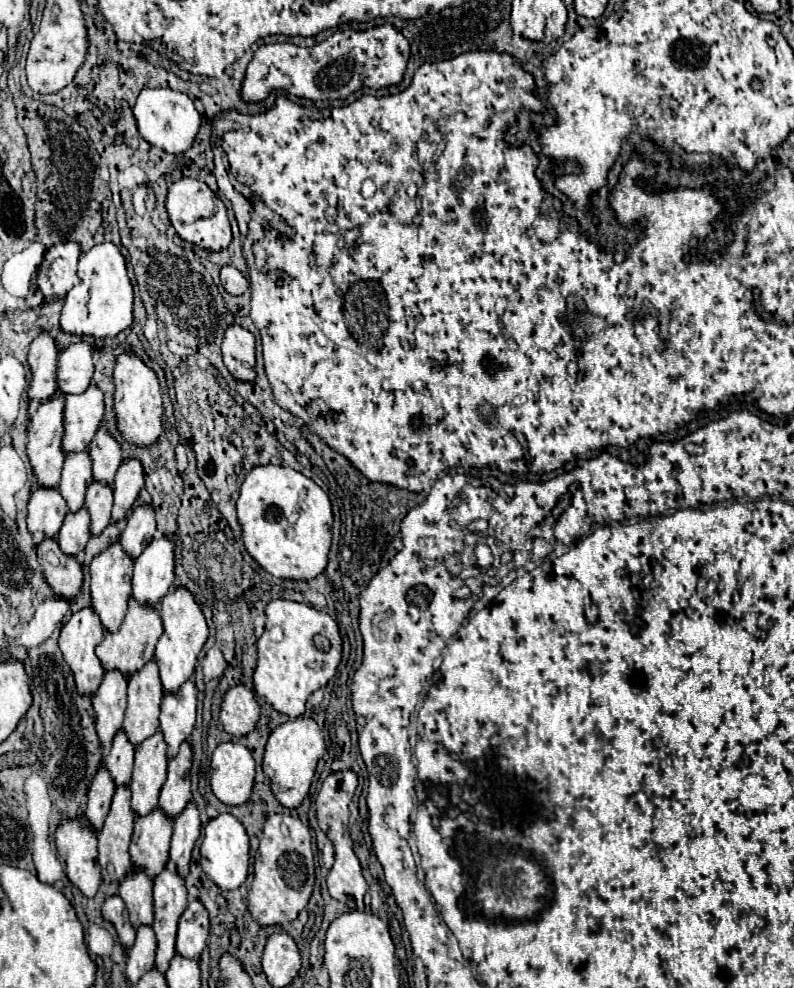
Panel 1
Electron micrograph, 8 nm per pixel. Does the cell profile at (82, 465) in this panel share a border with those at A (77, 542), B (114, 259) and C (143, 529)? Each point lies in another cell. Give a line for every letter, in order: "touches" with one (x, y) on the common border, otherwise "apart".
A: touches (75, 511)
B: apart
C: apart

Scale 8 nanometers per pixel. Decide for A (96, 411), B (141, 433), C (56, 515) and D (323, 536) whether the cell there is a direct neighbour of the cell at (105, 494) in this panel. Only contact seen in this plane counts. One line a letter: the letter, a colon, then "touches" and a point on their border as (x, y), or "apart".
A: apart
B: apart
C: apart
D: apart

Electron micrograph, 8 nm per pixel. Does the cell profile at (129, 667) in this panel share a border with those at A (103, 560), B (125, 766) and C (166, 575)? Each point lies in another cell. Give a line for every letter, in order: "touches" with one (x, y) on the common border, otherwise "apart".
A: touches (121, 621)
B: apart
C: touches (142, 604)

